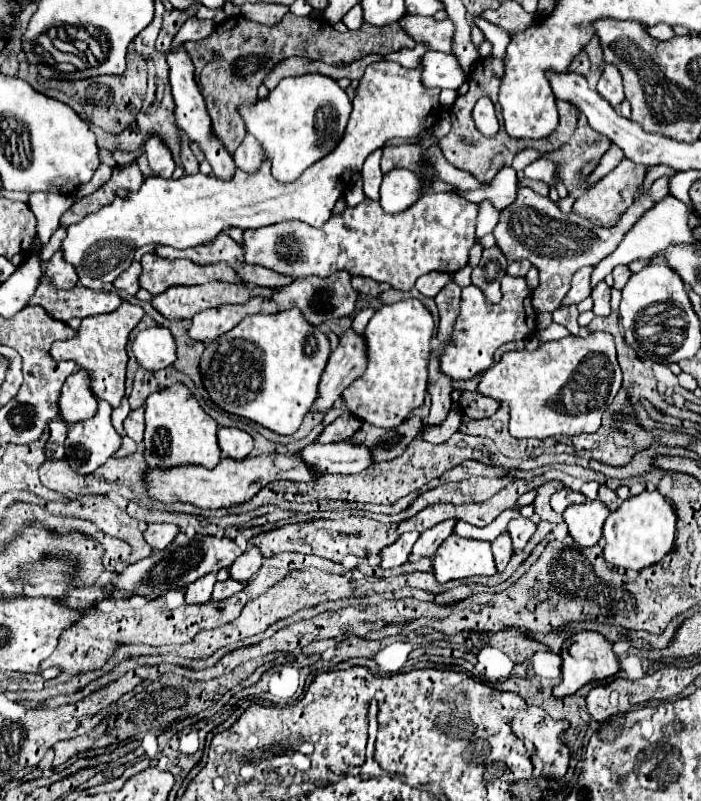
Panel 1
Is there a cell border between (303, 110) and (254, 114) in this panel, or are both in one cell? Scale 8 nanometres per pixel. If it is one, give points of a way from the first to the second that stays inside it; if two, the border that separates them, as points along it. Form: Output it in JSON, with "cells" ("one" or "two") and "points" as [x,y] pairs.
{"cells":"one","points":[[278,115]]}

